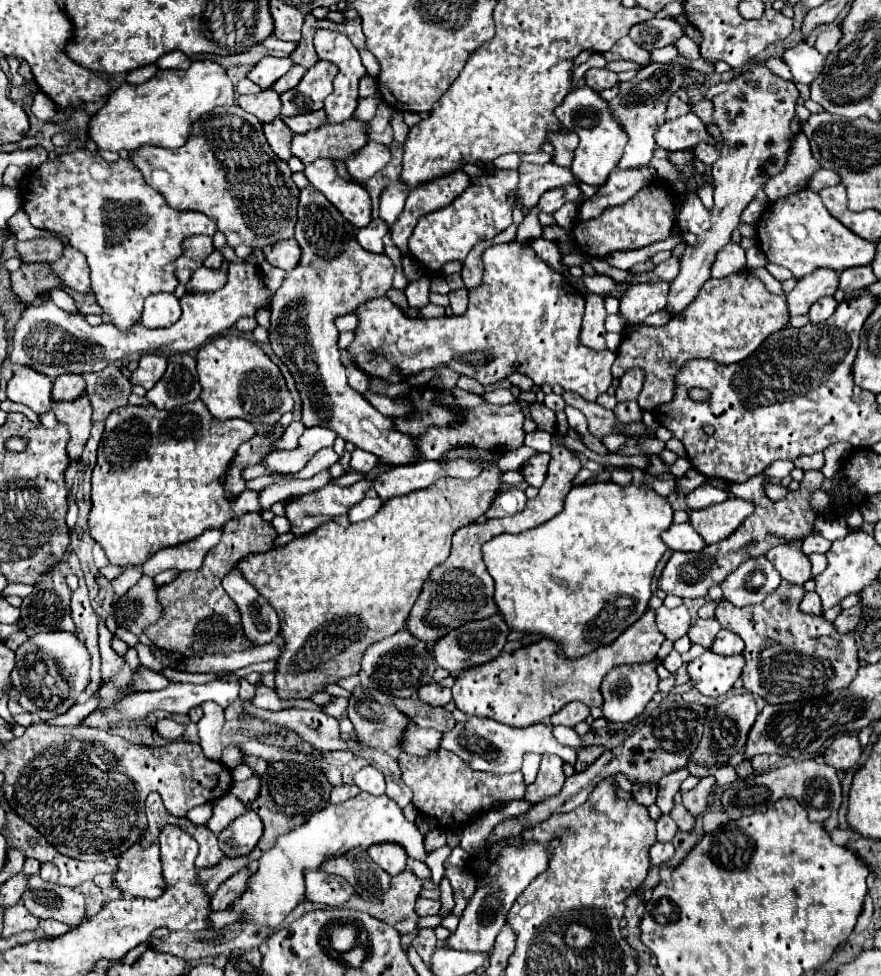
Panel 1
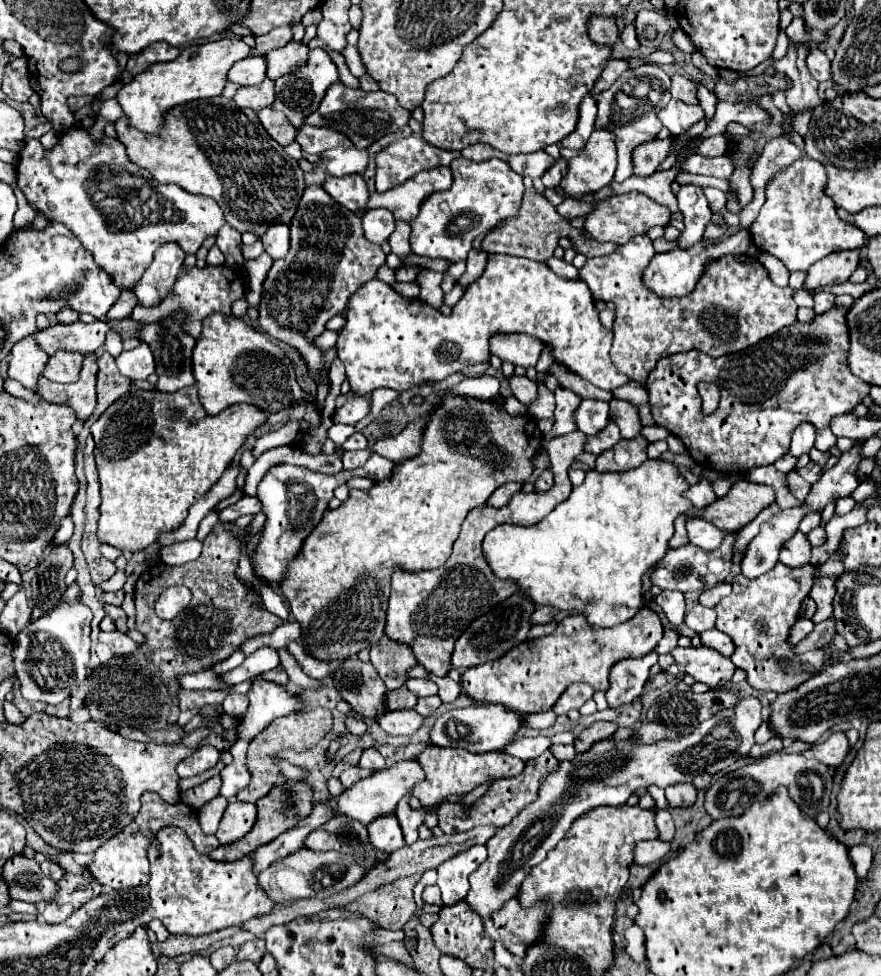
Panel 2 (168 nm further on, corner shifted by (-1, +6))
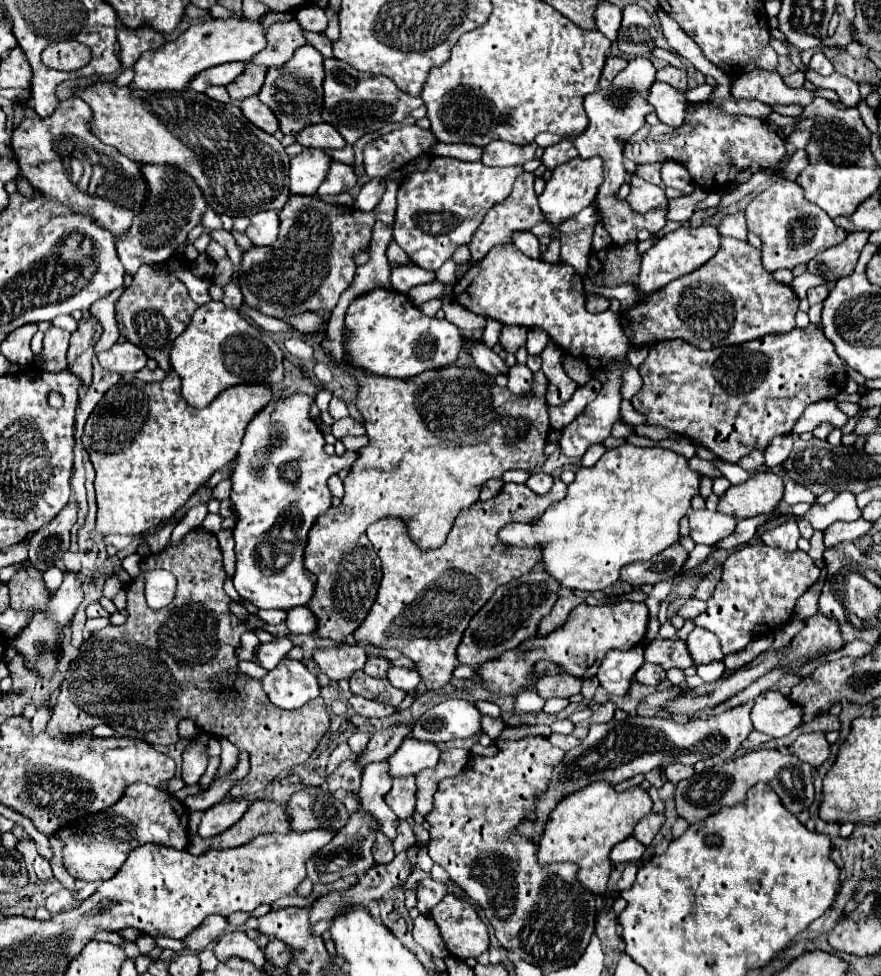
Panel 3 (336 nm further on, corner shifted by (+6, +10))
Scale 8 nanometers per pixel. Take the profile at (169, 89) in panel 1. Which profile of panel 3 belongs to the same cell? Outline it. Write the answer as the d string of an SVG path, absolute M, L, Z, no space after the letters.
M233 13L229 19L207 19L203 23L191 25L185 33L181 33L175 41L161 45L159 49L145 51L143 57L135 63L135 79L131 83L133 89L157 89L157 91L175 91L185 89L187 81L201 73L203 69L231 63L231 61L249 61L267 45L265 29L261 19L247 19L239 13Z

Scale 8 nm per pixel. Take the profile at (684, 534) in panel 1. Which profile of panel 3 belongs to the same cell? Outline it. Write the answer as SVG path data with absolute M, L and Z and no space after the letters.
M705 509L705 511L691 511L689 525L691 525L691 539L695 543L713 545L735 531L737 519L731 515L711 513Z

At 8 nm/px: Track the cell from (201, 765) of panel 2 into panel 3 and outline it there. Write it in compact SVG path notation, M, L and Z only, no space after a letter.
M202 732L199 741L187 745L187 749L183 753L183 781L187 785L195 785L207 769L207 759L209 757L205 753L205 747L207 747L207 741L210 738L210 735Z

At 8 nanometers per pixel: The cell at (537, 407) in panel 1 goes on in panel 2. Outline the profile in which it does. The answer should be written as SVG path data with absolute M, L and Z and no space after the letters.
M512 377L510 379L510 387L512 387L512 391L514 391L514 397L520 401L520 403L524 403L526 407L528 405L532 405L534 401L536 401L536 397L538 397L538 387L536 387L536 383L534 381L530 381L528 377Z

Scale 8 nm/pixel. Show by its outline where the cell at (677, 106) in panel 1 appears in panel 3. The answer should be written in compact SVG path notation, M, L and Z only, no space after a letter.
M667 65L657 71L657 79L673 85L679 91L687 91L687 73L683 69L677 69L673 65Z

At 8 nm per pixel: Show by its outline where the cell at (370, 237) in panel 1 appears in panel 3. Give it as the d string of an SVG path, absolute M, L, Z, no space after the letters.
M369 179L369 183L361 187L353 205L359 211L373 211L383 193L385 193L385 179Z

